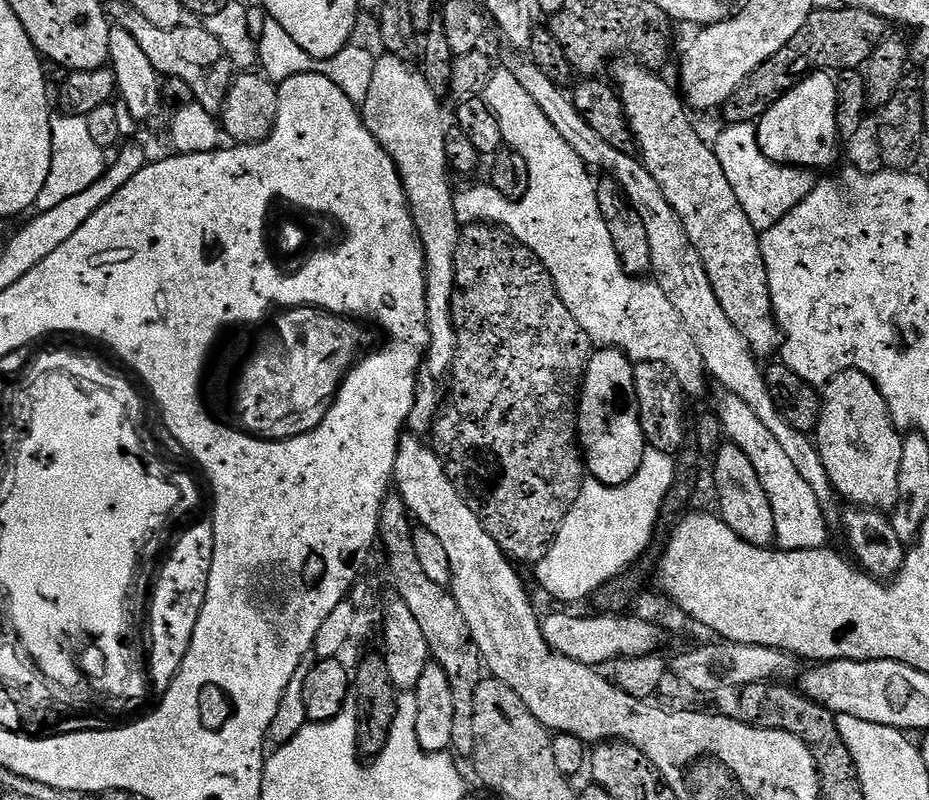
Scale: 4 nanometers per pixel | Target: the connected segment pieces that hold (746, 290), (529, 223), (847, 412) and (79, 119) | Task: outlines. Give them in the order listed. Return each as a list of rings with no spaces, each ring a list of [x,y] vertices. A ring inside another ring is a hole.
[[[624,58],[617,64],[620,65],[616,68],[614,87],[620,94],[639,159],[644,161],[646,170],[654,174],[658,186],[662,186],[666,202],[674,206],[674,214],[678,214],[686,230],[686,238],[690,238],[694,250],[698,250],[698,258],[702,258],[702,266],[706,266],[706,278],[710,278],[710,286],[714,286],[714,295],[718,297],[718,303],[722,305],[722,310],[726,310],[726,318],[734,322],[734,330],[738,330],[738,334],[746,338],[750,350],[756,357],[775,357],[780,351],[782,337],[770,302],[770,282],[766,278],[766,266],[760,249],[761,233],[756,232],[754,226],[750,226],[750,218],[746,218],[742,206],[738,203],[730,181],[726,179],[726,174],[722,170],[722,162],[718,162],[713,145],[709,141],[707,144],[700,137],[699,130],[692,125],[692,120],[688,117],[689,109],[681,93],[673,85],[672,89],[660,74],[644,67],[635,59]]]
[[[500,66],[493,71],[492,77],[488,80],[488,85],[483,94],[483,102],[494,114],[494,118],[498,118],[498,126],[502,126],[502,138],[505,145],[514,150],[518,150],[518,154],[522,154],[522,158],[526,158],[526,166],[530,170],[530,186],[526,190],[526,194],[521,200],[509,203],[507,205],[508,212],[504,212],[506,201],[504,197],[495,194],[487,194],[488,196],[468,196],[465,198],[457,198],[454,202],[454,214],[458,214],[458,222],[462,226],[469,224],[495,224],[505,228],[518,242],[522,242],[536,257],[543,262],[546,270],[552,276],[554,286],[558,290],[558,294],[562,298],[562,302],[566,306],[566,310],[570,310],[570,314],[574,314],[574,322],[578,322],[578,326],[582,326],[582,330],[593,345],[600,348],[616,348],[624,353],[629,360],[639,362],[662,362],[666,366],[670,366],[670,370],[674,370],[674,378],[678,378],[678,386],[682,386],[685,397],[700,396],[707,390],[710,385],[710,377],[704,363],[702,362],[702,354],[698,350],[698,346],[694,343],[694,338],[690,338],[690,330],[686,330],[686,326],[682,322],[682,318],[678,314],[678,310],[674,310],[674,306],[670,306],[670,298],[666,298],[666,294],[662,294],[662,290],[656,285],[655,279],[637,278],[628,275],[624,271],[622,262],[618,258],[618,254],[614,250],[614,242],[610,242],[610,230],[606,230],[606,221],[602,218],[602,210],[598,210],[598,194],[596,193],[597,181],[592,180],[593,173],[578,158],[578,154],[574,154],[574,150],[570,146],[570,142],[566,142],[566,138],[562,138],[562,134],[558,134],[558,130],[554,130],[554,126],[550,126],[550,118],[546,118],[546,114],[542,114],[542,110],[538,110],[538,102],[534,102],[534,98],[530,98],[530,94],[526,94],[526,90],[522,87],[522,82],[518,82],[518,78],[514,78],[514,74],[507,66]]]
[[[846,370],[838,374],[829,384],[823,385],[820,421],[814,433],[816,449],[820,451],[822,466],[830,474],[830,482],[841,501],[858,508],[874,508],[877,512],[891,513],[898,502],[898,469],[902,466],[902,446],[904,436],[901,429],[894,426],[886,398],[874,386],[866,374],[858,370]]]
[[[56,114],[52,118],[52,165],[50,178],[46,178],[46,186],[42,186],[42,194],[38,194],[35,211],[54,210],[66,202],[66,198],[74,198],[74,194],[82,194],[86,186],[94,186],[102,178],[106,167],[105,149],[99,148],[90,135],[85,117],[71,114]]]

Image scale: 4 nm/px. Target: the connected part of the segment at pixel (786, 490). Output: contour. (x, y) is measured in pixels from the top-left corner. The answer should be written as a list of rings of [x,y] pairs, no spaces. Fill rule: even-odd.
[[[755,418],[747,419],[725,419],[724,434],[731,443],[738,446],[738,450],[742,450],[742,454],[746,454],[746,458],[750,458],[754,471],[770,498],[770,510],[774,510],[775,543],[786,552],[825,547],[829,543],[830,525],[824,521],[818,498],[814,498],[814,490],[810,490],[809,484],[798,474],[798,470],[794,470],[790,458],[786,458],[786,453],[782,451],[782,446],[778,446],[774,434],[770,434],[770,430],[766,430],[762,422]]]

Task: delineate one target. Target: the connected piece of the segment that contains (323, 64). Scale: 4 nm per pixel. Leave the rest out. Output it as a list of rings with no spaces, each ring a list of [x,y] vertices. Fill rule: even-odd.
[[[270,19],[263,21],[258,37],[258,68],[273,84],[279,86],[283,80],[294,78],[300,72],[317,72],[330,78],[330,82],[334,82],[334,86],[338,86],[338,90],[342,90],[342,94],[346,94],[346,98],[350,98],[350,102],[357,106],[363,106],[366,94],[370,94],[370,82],[374,82],[376,61],[377,57],[372,56],[370,49],[355,46],[342,49],[328,60],[316,60],[303,52],[298,42],[294,42],[294,38],[290,38],[290,34],[286,34],[286,30],[278,26],[278,22]]]

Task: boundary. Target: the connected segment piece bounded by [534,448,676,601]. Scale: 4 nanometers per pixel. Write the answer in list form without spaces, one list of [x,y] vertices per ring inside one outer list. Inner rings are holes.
[[[648,448],[638,474],[622,486],[611,488],[585,479],[584,489],[552,539],[551,548],[535,565],[541,586],[560,600],[587,601],[608,580],[631,567],[652,542],[660,507],[674,482],[675,464],[662,450]]]

